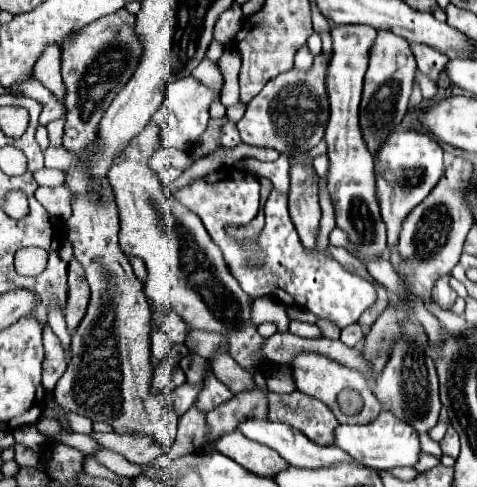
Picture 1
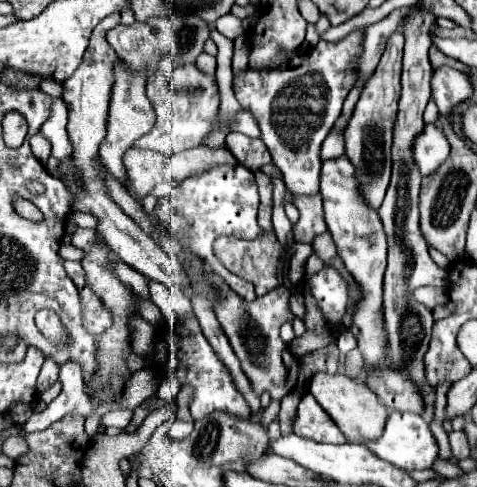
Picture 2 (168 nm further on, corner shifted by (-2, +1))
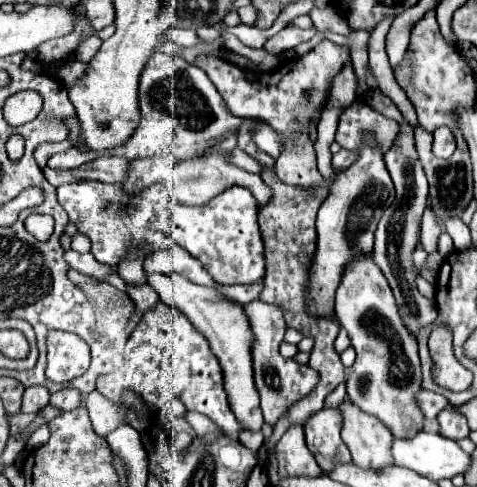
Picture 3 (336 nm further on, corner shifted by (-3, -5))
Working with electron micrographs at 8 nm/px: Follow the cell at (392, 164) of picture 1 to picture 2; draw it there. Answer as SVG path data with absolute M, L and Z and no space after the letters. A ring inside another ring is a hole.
M425 125L415 139L413 153L421 175L431 175L449 157L449 141L437 125Z

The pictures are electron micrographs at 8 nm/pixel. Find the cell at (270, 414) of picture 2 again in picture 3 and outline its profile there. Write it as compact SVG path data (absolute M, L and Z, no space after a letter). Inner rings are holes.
M244 429L240 431L240 441L246 445L246 447L252 447L252 449L260 449L262 441L264 441L264 435L262 431L250 431L250 429Z

